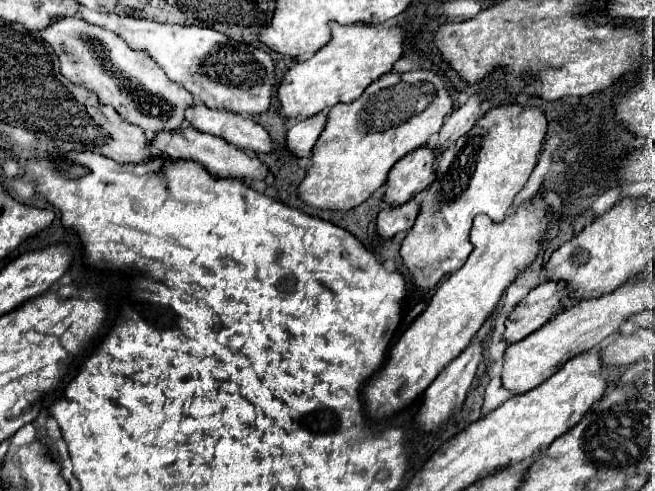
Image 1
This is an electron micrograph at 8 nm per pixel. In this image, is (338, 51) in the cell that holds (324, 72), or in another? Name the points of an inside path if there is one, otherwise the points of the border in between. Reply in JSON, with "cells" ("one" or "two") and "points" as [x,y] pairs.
{"cells":"one","points":[[325,71]]}

